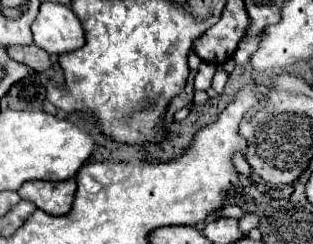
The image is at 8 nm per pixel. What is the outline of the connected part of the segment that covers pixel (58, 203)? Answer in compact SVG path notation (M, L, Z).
M75 178L63 182L45 182L45 180L31 180L19 188L19 196L23 200L33 202L37 208L51 216L63 216L71 210L75 198Z

